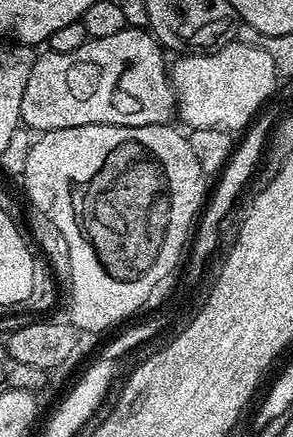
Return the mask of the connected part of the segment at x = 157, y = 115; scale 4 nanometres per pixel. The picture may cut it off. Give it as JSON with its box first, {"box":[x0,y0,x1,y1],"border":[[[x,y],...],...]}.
{"box":[20,28,176,131],"border":[[[125,28],[112,36],[91,38],[76,48],[76,52],[45,53],[35,57],[28,84],[24,84],[20,122],[31,131],[81,126],[161,126],[175,117],[176,99],[170,84],[167,55],[153,33],[145,29]]]}

